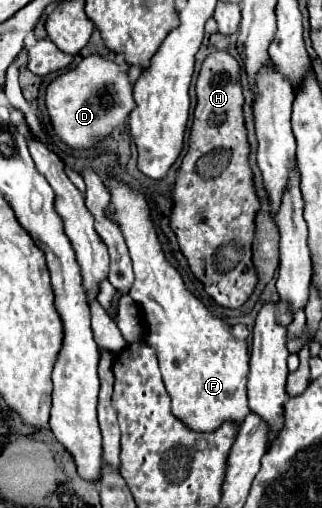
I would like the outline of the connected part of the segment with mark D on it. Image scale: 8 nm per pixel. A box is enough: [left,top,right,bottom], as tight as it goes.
[45,55,135,147]

